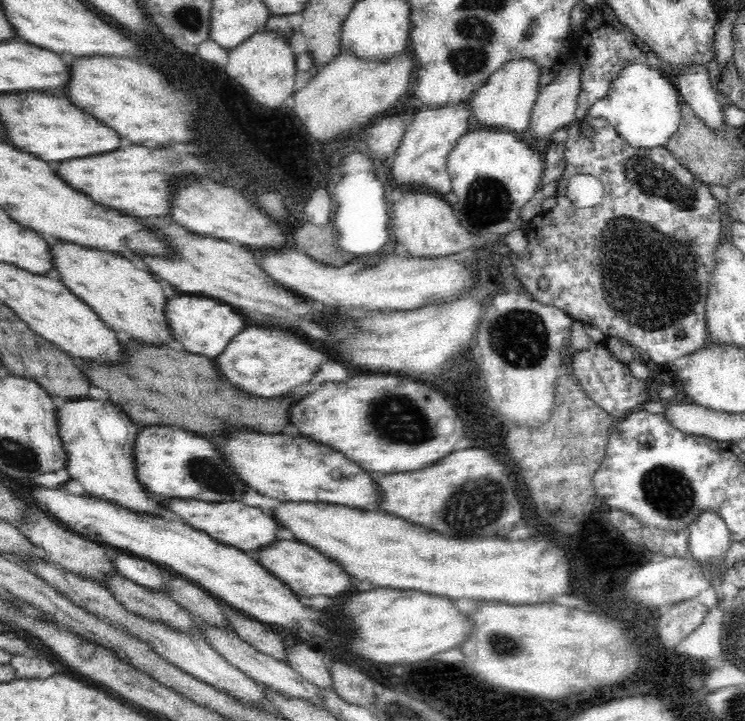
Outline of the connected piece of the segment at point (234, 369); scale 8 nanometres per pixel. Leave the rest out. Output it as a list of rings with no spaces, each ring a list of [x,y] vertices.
[[[248,326],[234,336],[222,354],[213,358],[213,363],[217,365],[221,376],[225,376],[230,384],[240,388],[242,392],[248,392],[252,396],[278,398],[289,394],[290,389],[308,382],[318,370],[318,366],[326,360],[332,358],[318,342],[306,342],[296,334],[280,330],[276,326]]]

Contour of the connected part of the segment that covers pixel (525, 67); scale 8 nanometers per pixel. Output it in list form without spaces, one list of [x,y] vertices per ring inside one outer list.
[[[515,57],[507,61],[494,74],[490,75],[472,97],[473,124],[482,124],[485,128],[508,129],[510,132],[526,132],[532,107],[540,88],[541,67],[529,57]]]

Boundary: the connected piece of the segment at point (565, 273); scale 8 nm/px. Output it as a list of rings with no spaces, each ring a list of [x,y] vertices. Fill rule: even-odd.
[[[575,118],[572,124],[567,126],[568,139],[564,143],[564,161],[566,161],[566,168],[562,178],[557,181],[558,191],[555,194],[557,204],[549,211],[542,211],[535,218],[532,218],[526,223],[523,232],[528,241],[528,254],[530,258],[520,258],[514,251],[508,252],[508,264],[514,267],[514,274],[520,282],[520,286],[526,287],[526,292],[532,297],[534,301],[540,304],[553,305],[558,309],[568,313],[575,321],[586,322],[597,326],[600,332],[603,332],[607,338],[620,338],[632,346],[642,350],[654,364],[669,365],[670,362],[694,352],[698,348],[705,346],[706,339],[709,338],[708,328],[705,319],[705,302],[707,300],[709,280],[711,272],[715,263],[715,252],[719,246],[718,240],[722,236],[722,214],[720,213],[720,203],[712,197],[709,187],[700,181],[694,174],[690,173],[688,169],[680,165],[680,162],[673,156],[673,154],[664,146],[656,146],[656,148],[634,148],[627,144],[627,142],[614,130],[614,127],[607,122],[606,119],[587,118],[584,121],[590,124],[592,128],[592,138],[584,136],[580,132],[581,119]],[[578,174],[588,174],[596,177],[603,185],[604,197],[600,204],[590,206],[588,208],[576,208],[574,204],[567,198],[567,188],[569,186],[572,176]],[[544,276],[548,278],[549,286],[546,290],[540,290],[537,285],[538,279]]]

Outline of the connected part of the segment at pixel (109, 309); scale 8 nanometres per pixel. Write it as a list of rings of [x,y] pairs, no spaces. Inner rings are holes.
[[[56,242],[49,246],[53,266],[60,280],[82,303],[90,306],[102,322],[114,332],[126,332],[129,338],[151,345],[174,345],[176,340],[166,322],[166,296],[162,284],[146,270],[140,270],[128,258],[108,251],[84,248],[68,242]]]

